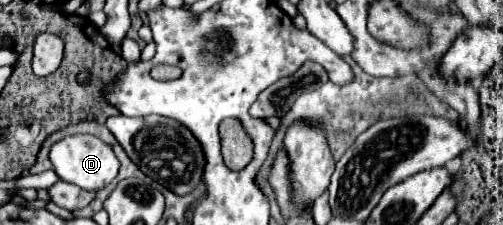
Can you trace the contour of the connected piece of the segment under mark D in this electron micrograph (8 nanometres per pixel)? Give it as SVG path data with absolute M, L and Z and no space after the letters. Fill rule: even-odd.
M74 134L74 136L62 138L60 142L52 144L48 158L60 180L76 184L82 190L92 190L92 192L110 184L116 178L118 168L120 168L120 162L114 156L112 148L106 142L102 142L100 138L90 136L90 134Z

